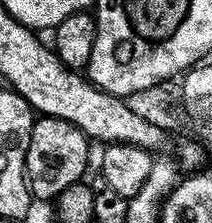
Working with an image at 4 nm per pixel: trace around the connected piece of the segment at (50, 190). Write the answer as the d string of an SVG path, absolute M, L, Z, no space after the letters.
M36 118L31 126L29 149L27 150L27 183L36 200L53 201L61 189L80 182L87 171L87 158L91 155L92 144L87 134L77 125L64 119Z

